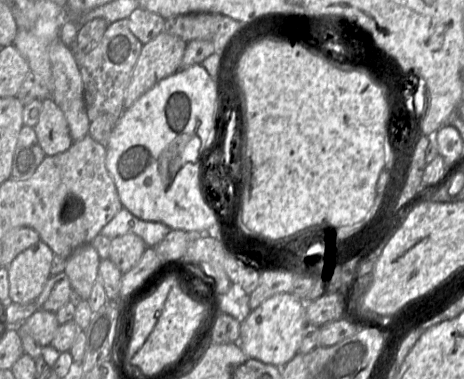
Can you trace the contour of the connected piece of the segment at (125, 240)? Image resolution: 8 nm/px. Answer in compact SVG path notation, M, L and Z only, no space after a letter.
M125 234L111 239L108 259L124 274L140 261L146 249L141 237Z

